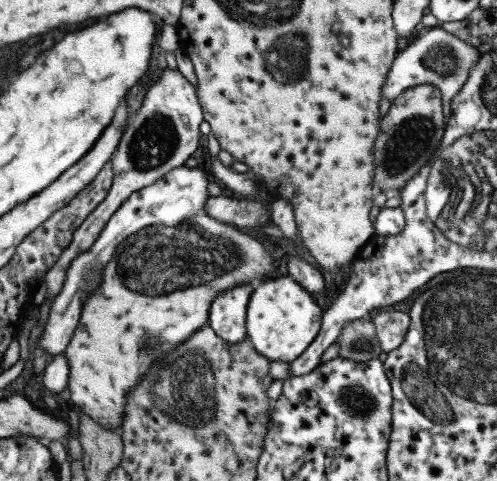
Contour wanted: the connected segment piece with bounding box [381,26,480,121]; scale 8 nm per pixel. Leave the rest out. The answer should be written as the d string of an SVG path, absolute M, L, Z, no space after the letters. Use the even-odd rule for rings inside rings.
M438 26L431 27L427 32L417 35L412 43L406 44L405 48L396 53L381 89L382 98L387 98L391 102L406 88L416 84L432 84L440 92L441 113L443 121L446 121L449 118L451 99L463 86L470 68L479 60L479 57L480 53L473 45L464 43Z

